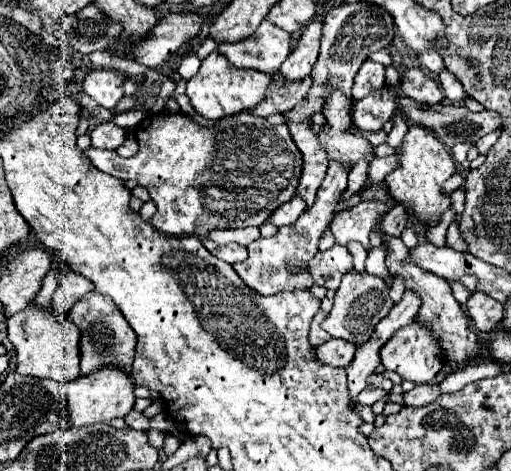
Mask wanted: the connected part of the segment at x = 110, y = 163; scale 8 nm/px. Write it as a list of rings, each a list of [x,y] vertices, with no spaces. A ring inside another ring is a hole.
[[[248,112],[236,114],[236,126],[202,126],[184,114],[150,114],[138,124],[138,146],[140,150],[132,158],[118,158],[117,152],[92,146],[86,150],[86,156],[98,170],[122,180],[134,178],[144,186],[158,206],[150,224],[170,236],[206,238],[216,228],[260,226],[278,206],[296,196],[302,176],[302,152],[294,144],[288,126],[272,126],[266,118]]]

